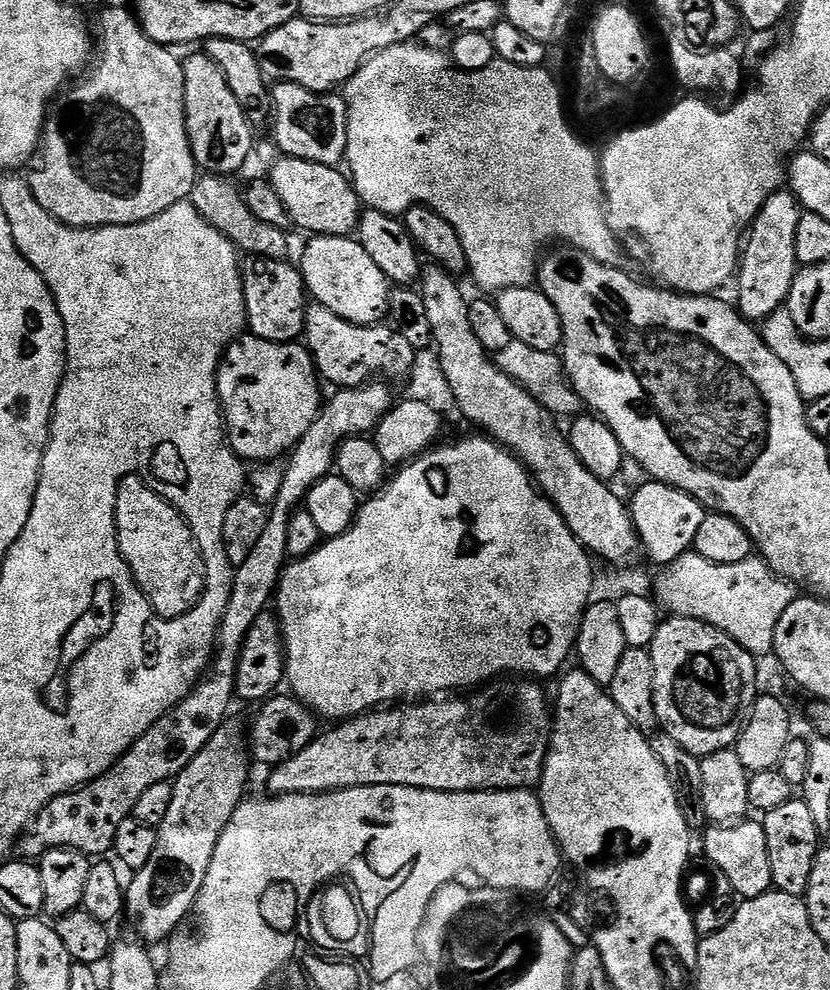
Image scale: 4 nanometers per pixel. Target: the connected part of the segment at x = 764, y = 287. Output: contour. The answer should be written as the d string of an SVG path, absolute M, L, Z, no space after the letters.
M781 190L766 198L760 213L752 221L742 244L738 275L734 280L734 304L745 320L763 322L785 305L798 271L794 238L798 238L801 215L802 209L796 195L791 190Z

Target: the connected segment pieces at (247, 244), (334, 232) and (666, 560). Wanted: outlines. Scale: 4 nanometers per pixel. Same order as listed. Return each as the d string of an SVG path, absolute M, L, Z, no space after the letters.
M201 175L192 188L190 203L207 224L218 229L241 253L249 257L262 256L265 260L285 259L289 255L285 229L258 222L258 218L250 214L250 206L246 206L241 189L236 189L232 182L227 176Z
M284 156L273 166L270 179L297 229L305 228L308 234L321 236L352 236L360 225L360 198L351 179L339 167Z
M645 482L633 492L636 493L630 499L630 511L643 555L648 555L659 566L667 566L682 554L693 551L692 543L698 538L698 529L706 515L706 509L694 497L669 484L655 482Z

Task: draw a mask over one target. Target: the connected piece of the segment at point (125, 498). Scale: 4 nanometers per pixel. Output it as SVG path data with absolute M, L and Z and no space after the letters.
M129 476L121 482L116 491L116 541L120 555L128 563L132 577L141 588L148 603L153 606L168 604L167 619L176 620L196 606L206 591L208 582L208 563L204 560L204 550L192 528L184 520L183 514L175 506L163 500L161 496L145 484L139 476Z

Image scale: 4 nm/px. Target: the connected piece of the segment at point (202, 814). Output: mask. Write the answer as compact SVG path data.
M234 720L225 721L214 737L180 772L173 781L173 801L170 802L169 811L156 831L154 851L142 870L135 873L125 889L125 913L130 918L136 932L135 935L145 943L165 940L176 930L174 929L187 915L191 915L195 907L202 883L206 878L206 871L213 860L214 848L222 830L229 824L234 810L243 803L246 793L246 782L250 770L250 748L246 730Z

